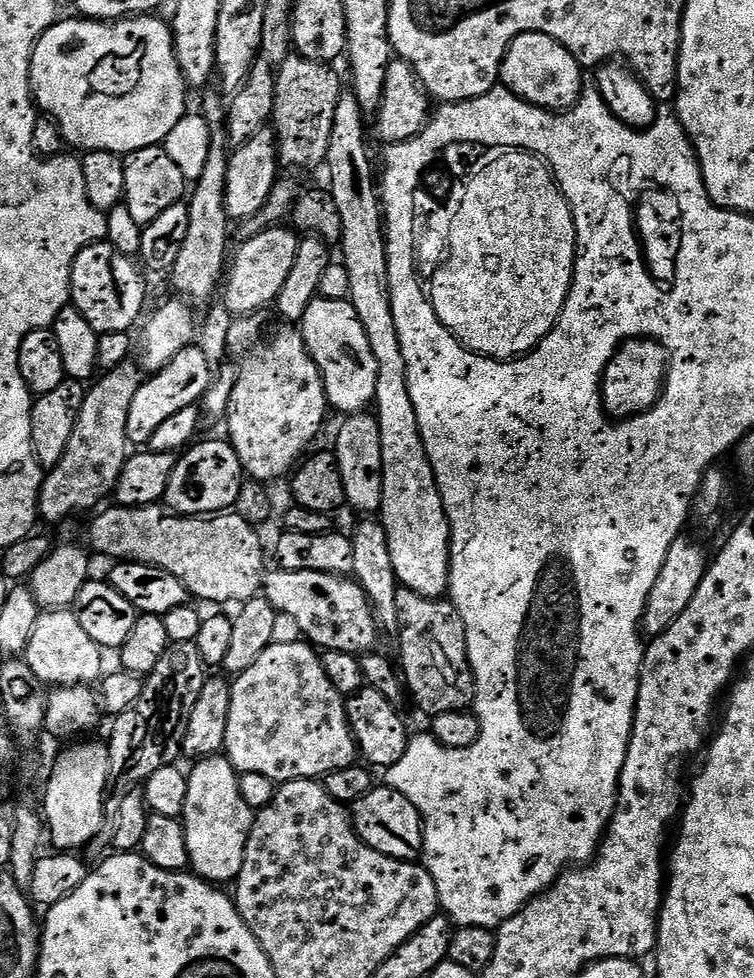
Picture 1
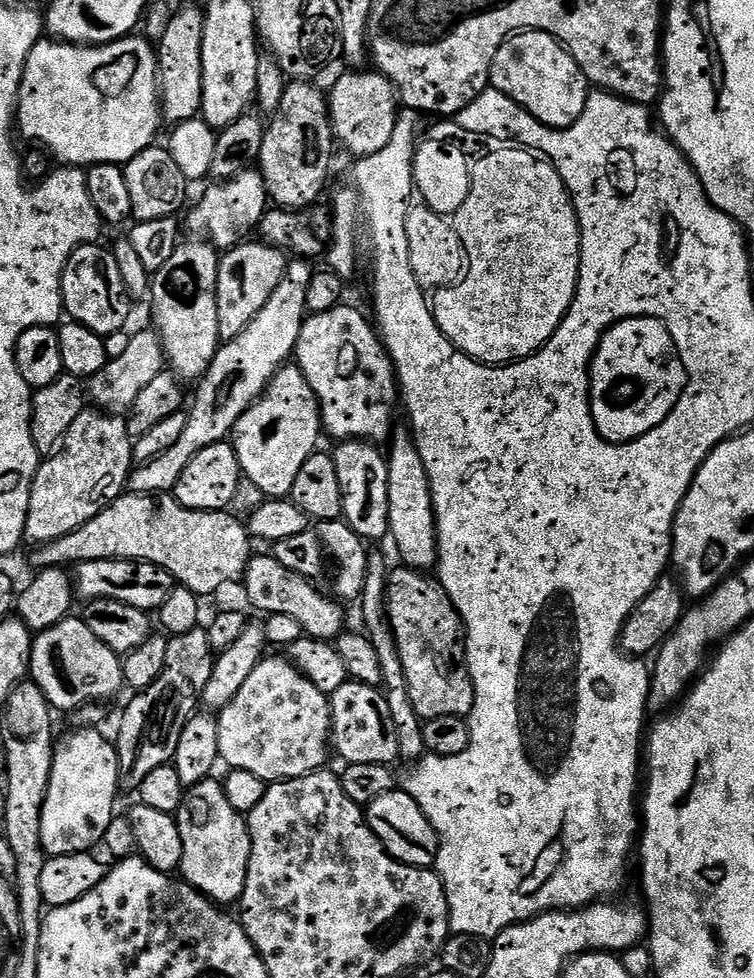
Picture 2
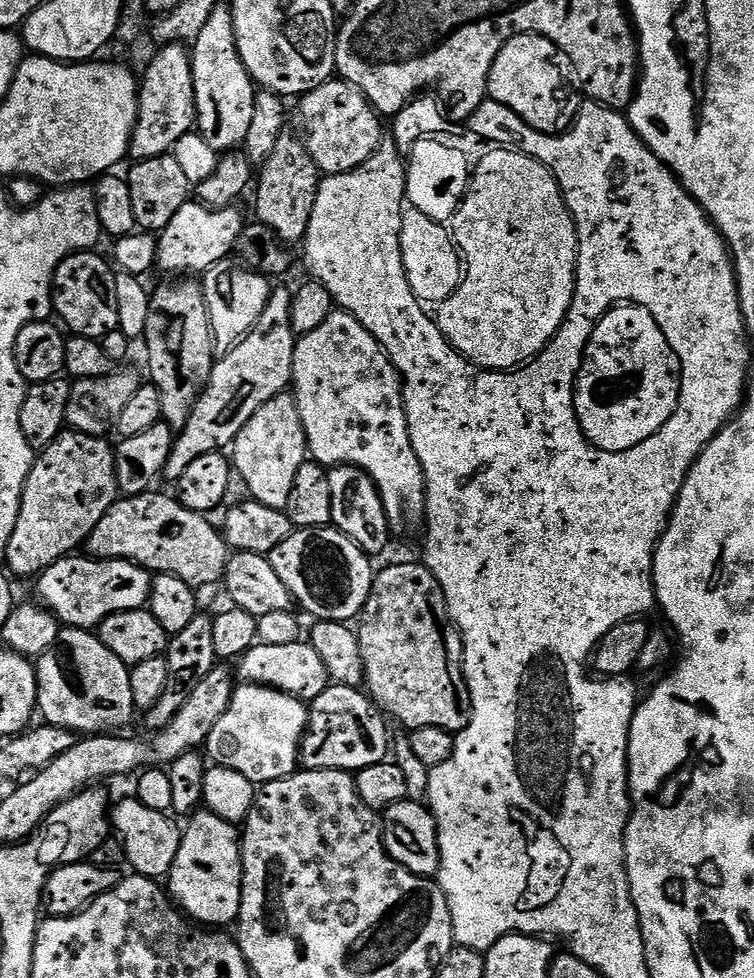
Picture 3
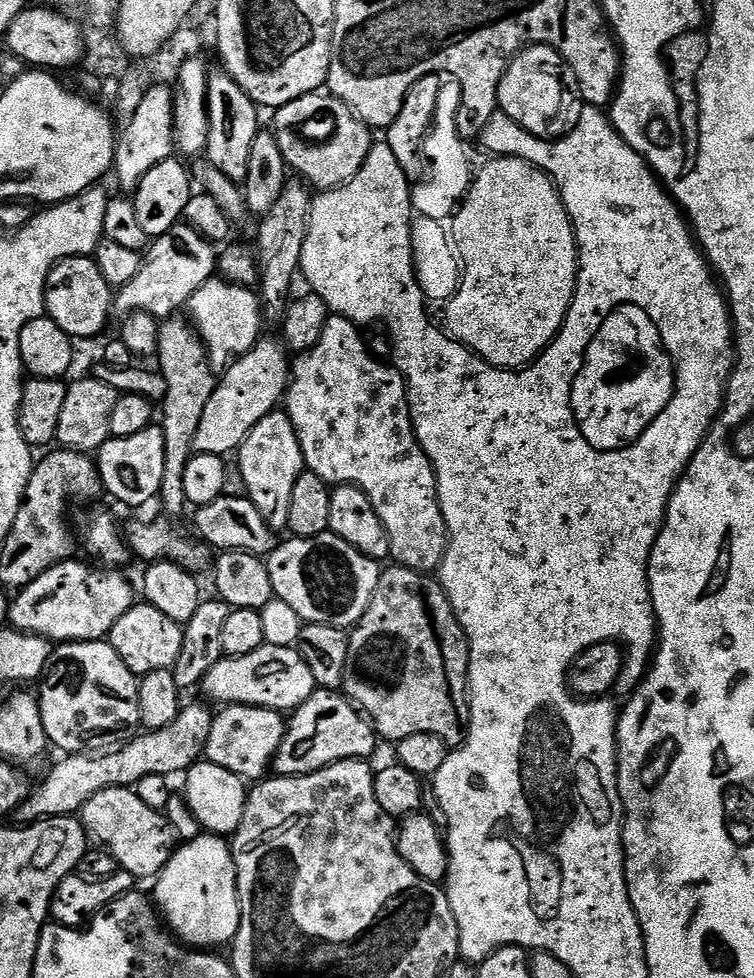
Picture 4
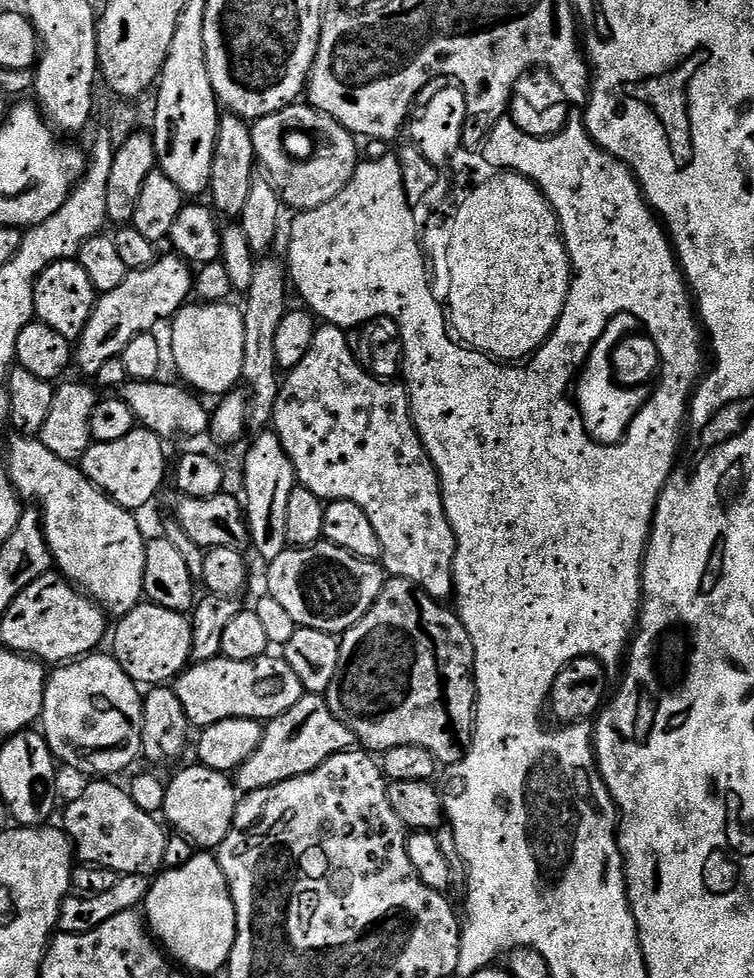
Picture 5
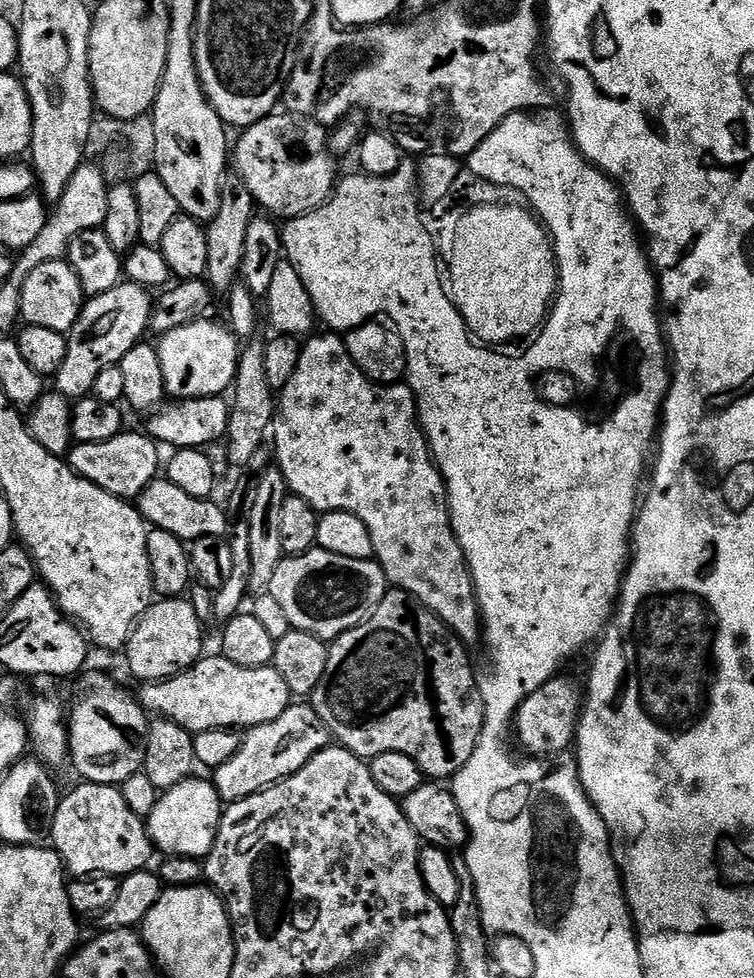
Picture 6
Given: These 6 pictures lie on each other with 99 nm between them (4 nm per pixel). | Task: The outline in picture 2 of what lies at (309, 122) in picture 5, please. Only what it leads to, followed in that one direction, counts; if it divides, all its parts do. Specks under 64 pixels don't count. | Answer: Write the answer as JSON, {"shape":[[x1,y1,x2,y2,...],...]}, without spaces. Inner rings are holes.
{"shape":[[348,70,345,76,340,76,333,86,328,97,328,119,332,122,333,137,348,152,353,152,353,157,363,158,370,154,378,154,386,142,390,142,390,134,394,134,396,117,398,115,398,97,396,87,387,80,381,72,375,70]]}

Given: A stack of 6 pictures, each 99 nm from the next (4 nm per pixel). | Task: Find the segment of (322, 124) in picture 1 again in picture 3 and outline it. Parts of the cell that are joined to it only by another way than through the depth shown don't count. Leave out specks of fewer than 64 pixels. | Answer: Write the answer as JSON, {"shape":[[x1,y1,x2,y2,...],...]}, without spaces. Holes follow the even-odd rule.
{"shape":[[285,134,278,138,270,158,259,169,254,184,256,192,255,219,274,233,278,239,292,246,303,241,310,226,310,214,314,214,314,198,320,189,322,173,308,152,307,143,299,135]]}

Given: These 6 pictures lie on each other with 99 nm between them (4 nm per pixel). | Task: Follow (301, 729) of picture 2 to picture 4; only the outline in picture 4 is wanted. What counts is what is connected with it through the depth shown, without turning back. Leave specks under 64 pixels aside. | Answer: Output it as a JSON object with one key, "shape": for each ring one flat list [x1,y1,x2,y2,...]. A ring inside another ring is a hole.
{"shape":[[229,704,219,711,213,715,204,756,211,764,238,774,245,782,263,781,273,767,276,751,284,737,285,717,272,708,259,708,249,704]]}

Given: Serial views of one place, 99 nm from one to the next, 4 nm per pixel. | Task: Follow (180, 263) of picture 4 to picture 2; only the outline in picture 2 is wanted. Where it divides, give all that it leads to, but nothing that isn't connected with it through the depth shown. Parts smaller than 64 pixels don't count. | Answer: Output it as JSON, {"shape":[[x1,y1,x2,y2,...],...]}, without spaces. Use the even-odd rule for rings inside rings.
{"shape":[[249,170,229,180,222,180,211,185,204,192,204,197,192,208,186,220,193,237,203,238,217,250,227,250,245,243,248,236,260,227,260,220,270,207,266,182,259,170]]}

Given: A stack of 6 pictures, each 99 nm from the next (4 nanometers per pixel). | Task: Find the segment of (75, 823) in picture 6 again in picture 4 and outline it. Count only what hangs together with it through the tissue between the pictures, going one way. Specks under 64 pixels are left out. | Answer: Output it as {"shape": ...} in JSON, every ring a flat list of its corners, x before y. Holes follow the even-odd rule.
{"shape":[[107,788,94,794,80,809,78,819,89,841,111,854,123,871,137,878,159,876,172,857,174,833,167,815,161,809,146,806,132,788]]}

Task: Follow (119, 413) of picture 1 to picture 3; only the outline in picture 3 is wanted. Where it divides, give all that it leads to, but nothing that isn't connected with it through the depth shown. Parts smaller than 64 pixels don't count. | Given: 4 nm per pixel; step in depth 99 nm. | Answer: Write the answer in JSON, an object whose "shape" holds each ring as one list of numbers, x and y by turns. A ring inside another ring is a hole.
{"shape":[[65,430,49,448,43,449,35,457,30,474,24,483,22,502,18,510,18,522,10,542,6,546,6,568,13,577,39,577,54,562,63,560,77,551,85,543,88,535,102,522,102,514,118,499,116,487,116,453,113,445,103,436,88,436,84,432]]}

